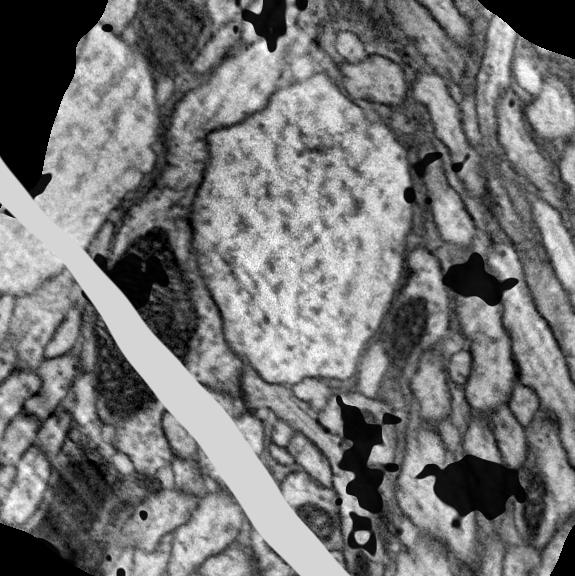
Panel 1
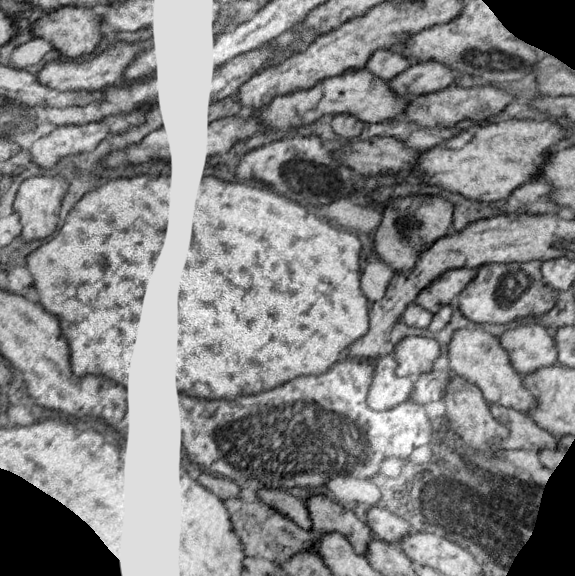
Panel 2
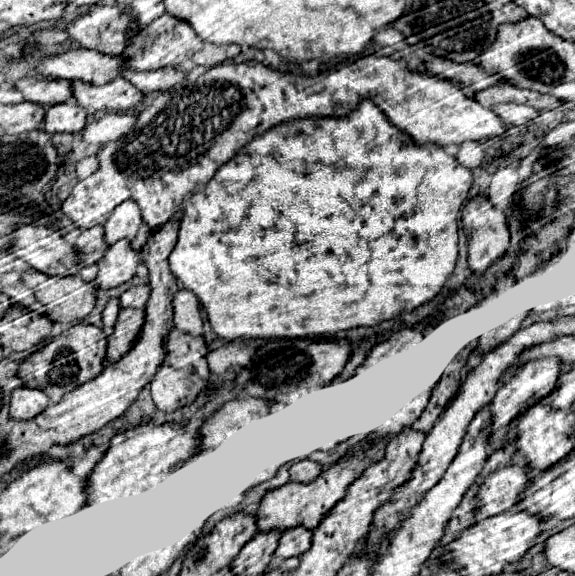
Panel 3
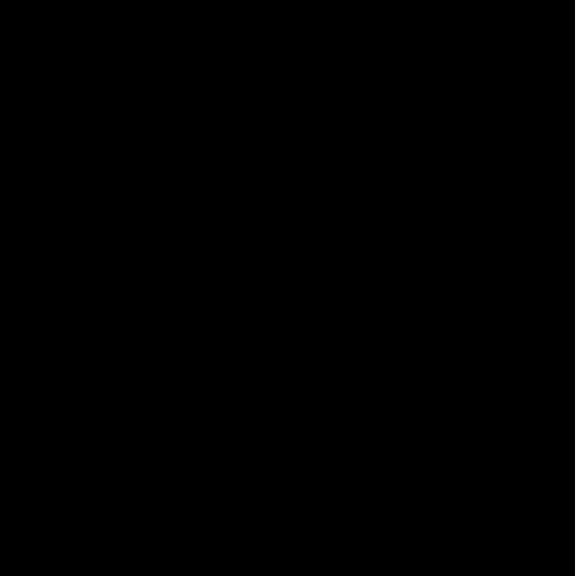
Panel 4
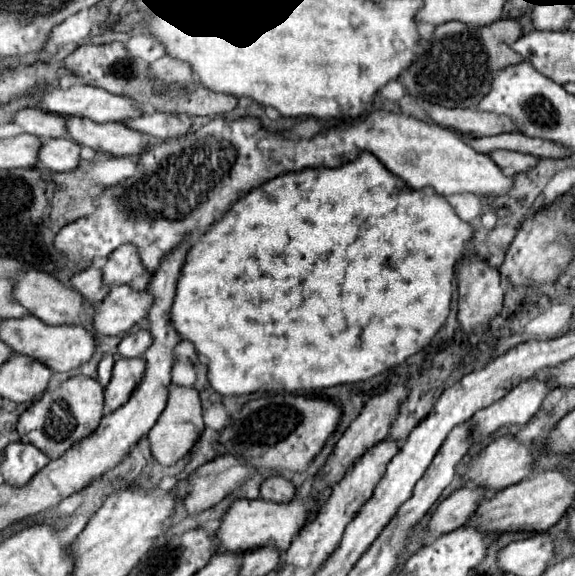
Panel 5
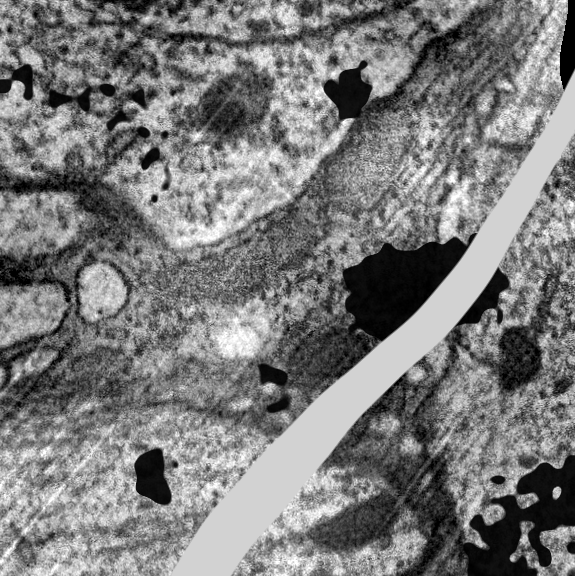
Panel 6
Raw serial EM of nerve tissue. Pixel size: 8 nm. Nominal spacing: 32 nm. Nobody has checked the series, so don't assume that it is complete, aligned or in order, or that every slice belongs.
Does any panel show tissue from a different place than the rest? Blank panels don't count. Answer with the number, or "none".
6

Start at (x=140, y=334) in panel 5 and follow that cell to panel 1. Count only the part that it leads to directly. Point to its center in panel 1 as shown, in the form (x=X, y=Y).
(x=282, y=435)

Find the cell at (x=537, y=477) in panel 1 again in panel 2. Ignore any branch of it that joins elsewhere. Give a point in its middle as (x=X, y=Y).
(x=477, y=41)

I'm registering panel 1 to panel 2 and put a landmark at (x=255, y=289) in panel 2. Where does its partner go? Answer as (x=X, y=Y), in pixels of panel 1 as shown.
(x=301, y=273)

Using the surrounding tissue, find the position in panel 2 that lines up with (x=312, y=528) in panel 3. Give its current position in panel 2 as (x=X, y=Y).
(x=366, y=67)

